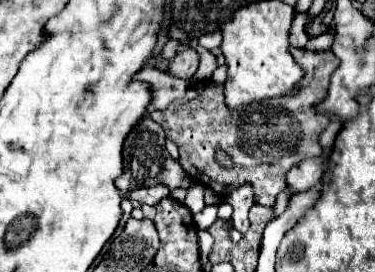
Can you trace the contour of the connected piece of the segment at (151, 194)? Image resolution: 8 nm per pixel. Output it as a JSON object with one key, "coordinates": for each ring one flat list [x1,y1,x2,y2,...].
{"coordinates":[[153,185,153,187,147,187,147,189,133,189,133,191,127,191,127,193,121,193,123,199,129,199,129,201,139,201,139,203,145,203,145,205,157,205,163,197,169,197,169,187,167,185]]}

